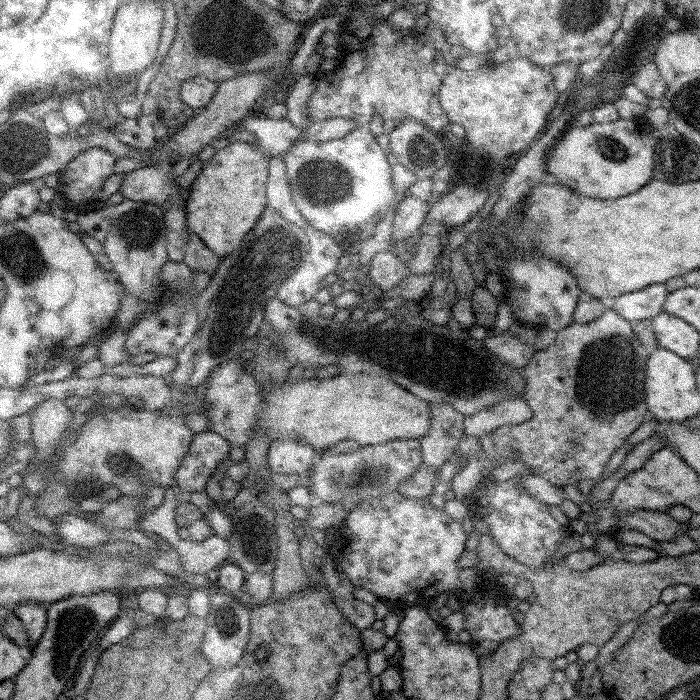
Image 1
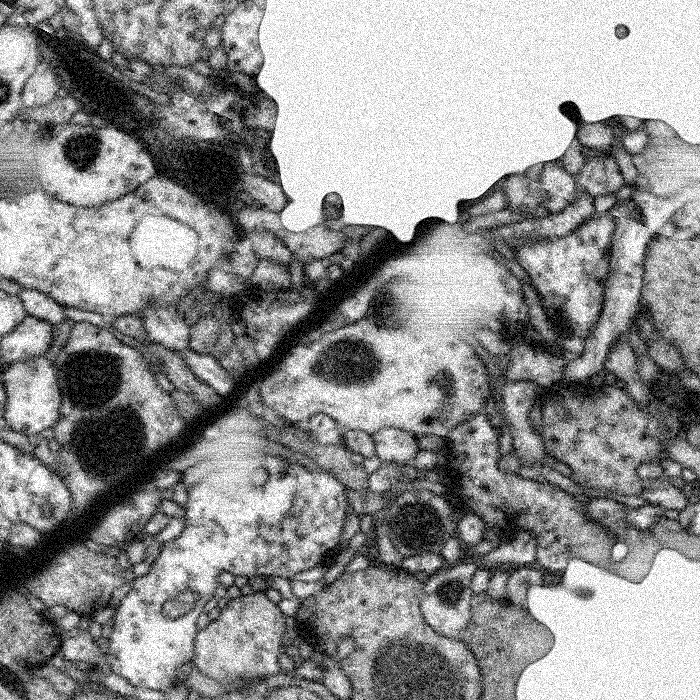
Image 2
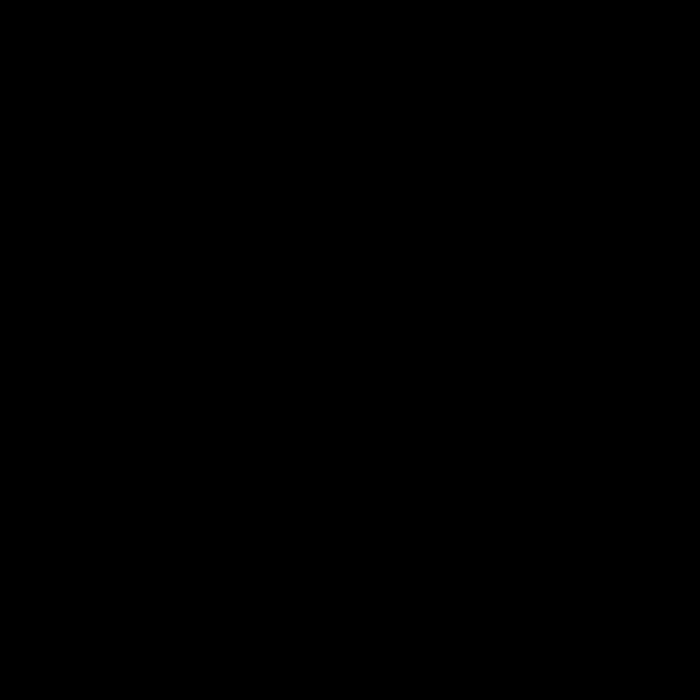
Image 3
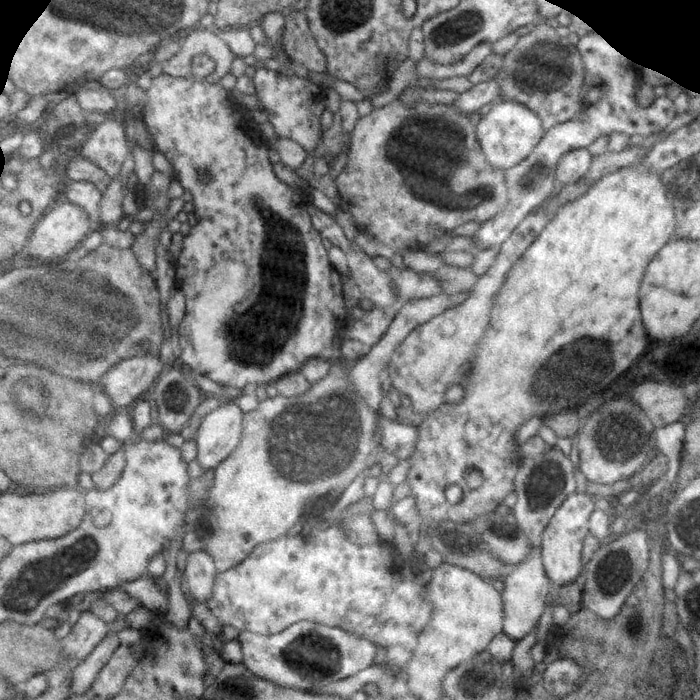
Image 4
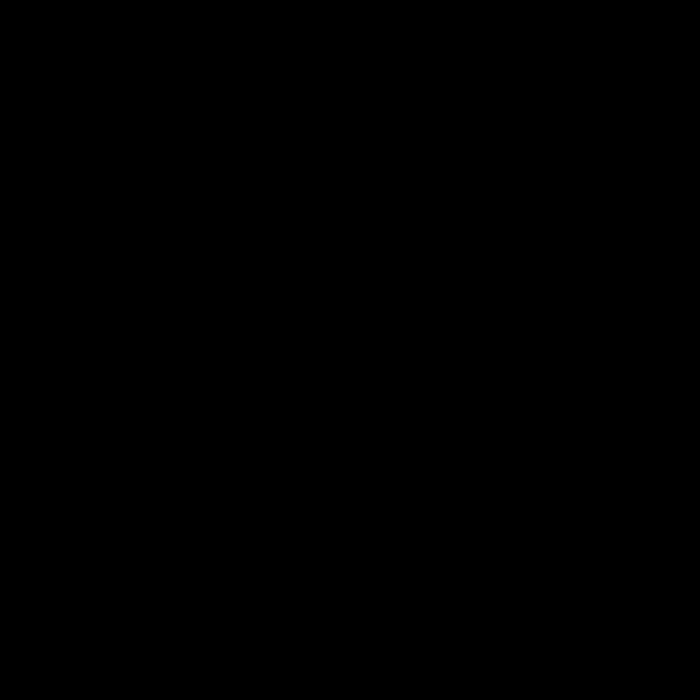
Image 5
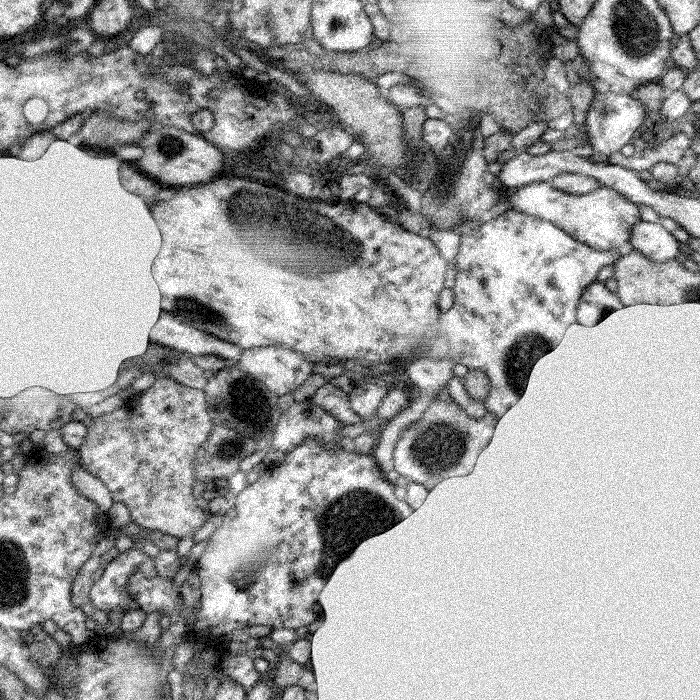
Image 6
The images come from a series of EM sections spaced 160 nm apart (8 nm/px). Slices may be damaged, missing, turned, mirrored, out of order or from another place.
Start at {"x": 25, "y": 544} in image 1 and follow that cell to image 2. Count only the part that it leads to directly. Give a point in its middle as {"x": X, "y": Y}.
{"x": 699, "y": 519}

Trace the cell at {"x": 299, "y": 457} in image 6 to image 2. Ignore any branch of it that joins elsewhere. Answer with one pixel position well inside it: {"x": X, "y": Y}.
{"x": 293, "y": 521}

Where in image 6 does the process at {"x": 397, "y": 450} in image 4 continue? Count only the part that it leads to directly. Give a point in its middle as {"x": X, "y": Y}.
{"x": 364, "y": 398}

